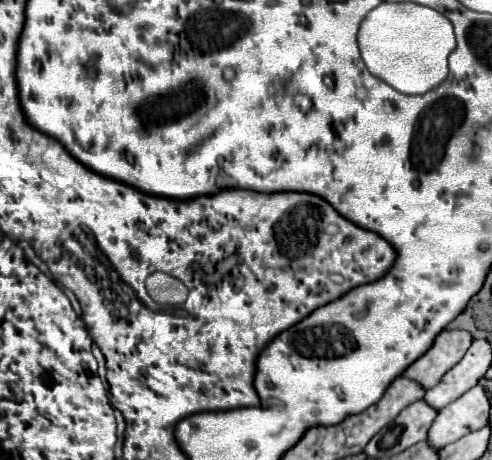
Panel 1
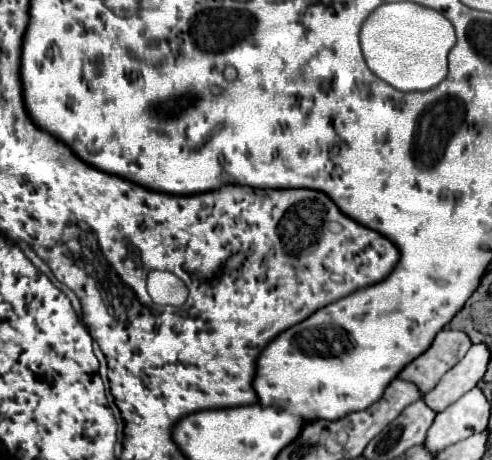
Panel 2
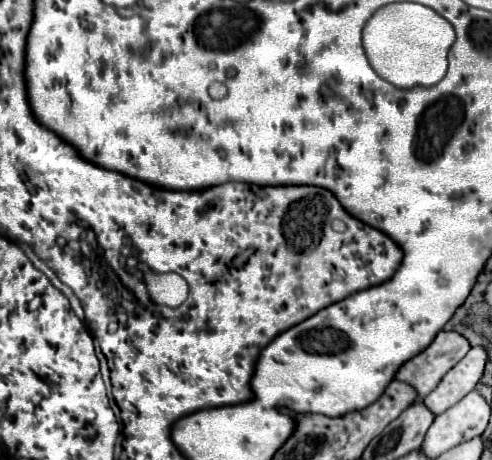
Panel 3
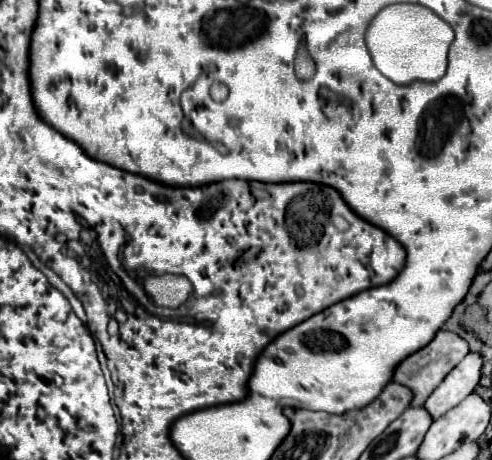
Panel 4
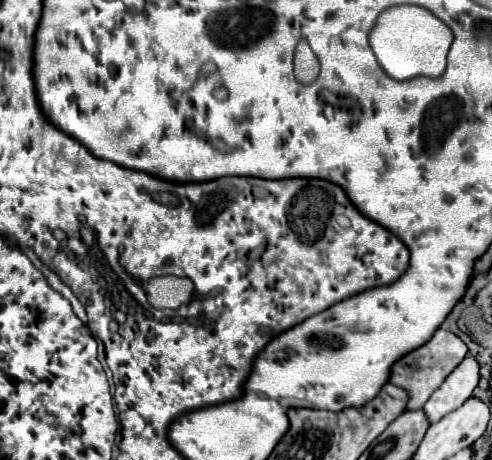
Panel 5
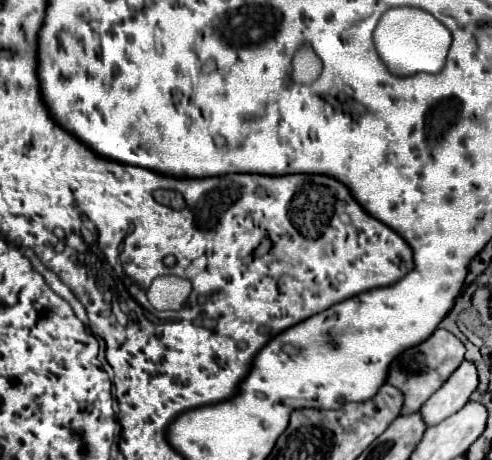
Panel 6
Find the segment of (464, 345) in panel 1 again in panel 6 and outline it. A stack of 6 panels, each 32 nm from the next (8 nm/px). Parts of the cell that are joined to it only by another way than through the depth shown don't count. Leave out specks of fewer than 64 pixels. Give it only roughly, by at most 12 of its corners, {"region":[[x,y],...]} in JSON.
{"region":[[438,328],[392,364],[388,384],[420,406],[462,364],[464,344]]}

